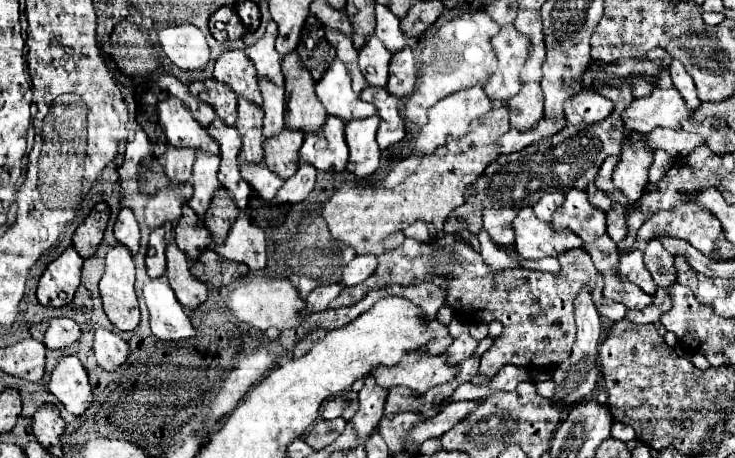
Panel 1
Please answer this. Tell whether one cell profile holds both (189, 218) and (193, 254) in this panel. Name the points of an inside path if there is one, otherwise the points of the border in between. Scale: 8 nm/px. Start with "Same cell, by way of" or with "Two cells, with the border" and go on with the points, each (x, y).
Same cell, by way of (188, 235)

